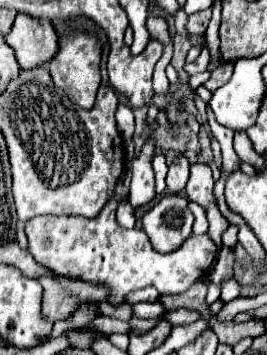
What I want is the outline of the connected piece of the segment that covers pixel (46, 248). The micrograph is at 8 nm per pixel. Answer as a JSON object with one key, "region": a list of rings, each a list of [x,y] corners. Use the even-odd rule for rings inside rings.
{"region":[[[130,165],[122,173],[120,181],[116,183],[116,197],[104,205],[102,213],[96,219],[80,219],[80,217],[56,217],[56,215],[42,215],[26,223],[26,237],[28,237],[28,251],[36,259],[38,265],[50,269],[58,277],[80,279],[94,285],[106,285],[108,301],[112,305],[122,305],[130,291],[142,287],[156,287],[162,293],[184,293],[190,285],[198,279],[208,277],[218,247],[208,235],[190,235],[184,245],[168,255],[156,253],[148,241],[143,229],[122,229],[116,221],[116,207],[120,201],[126,199],[130,187]],[[78,269],[98,269],[98,271],[78,271]]]}

